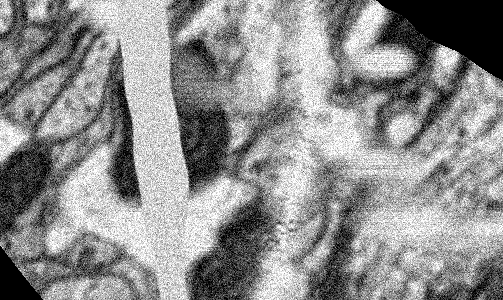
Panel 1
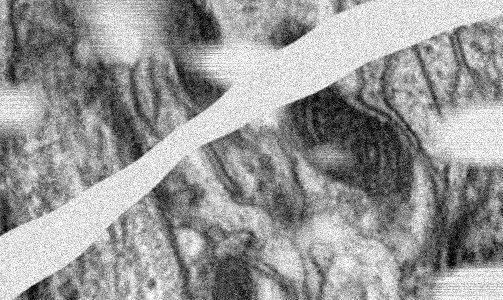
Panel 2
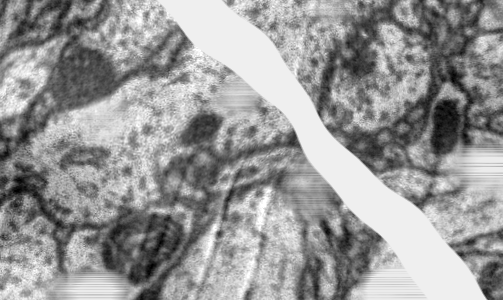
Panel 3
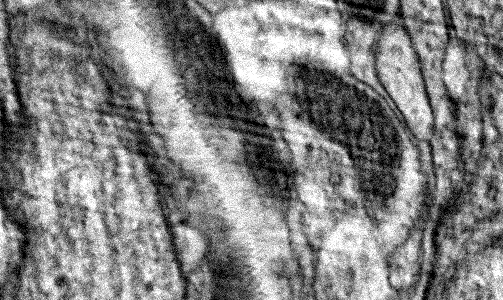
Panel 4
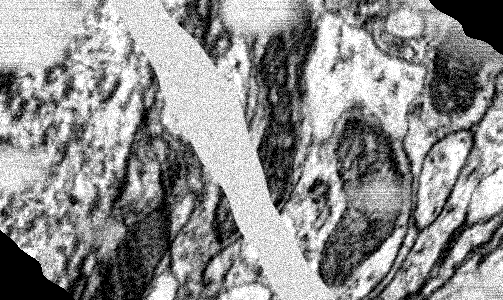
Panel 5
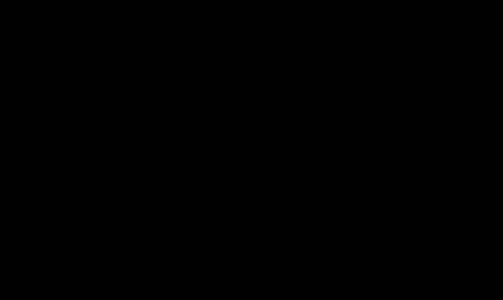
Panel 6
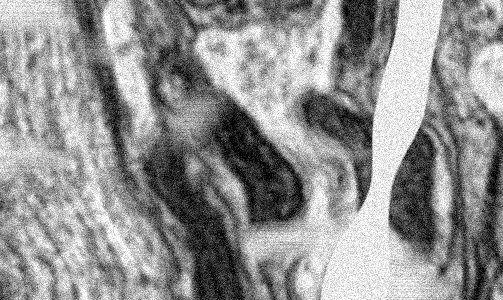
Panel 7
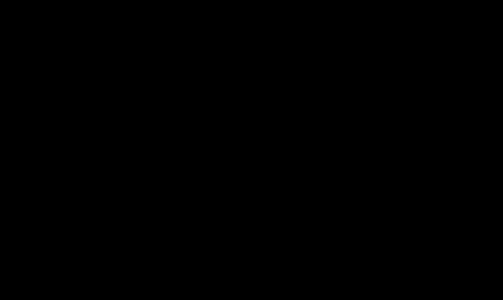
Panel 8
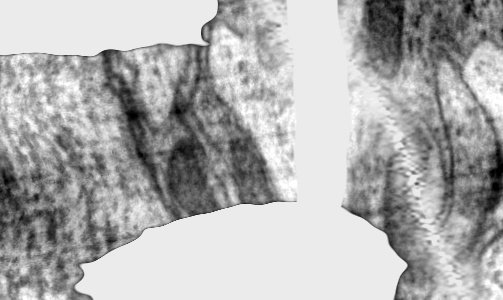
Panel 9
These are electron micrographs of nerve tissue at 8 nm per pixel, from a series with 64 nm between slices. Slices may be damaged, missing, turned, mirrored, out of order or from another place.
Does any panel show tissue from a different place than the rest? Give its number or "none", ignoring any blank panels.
3

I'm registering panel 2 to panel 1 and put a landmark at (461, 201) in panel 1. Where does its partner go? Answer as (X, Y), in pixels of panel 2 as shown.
(95, 268)

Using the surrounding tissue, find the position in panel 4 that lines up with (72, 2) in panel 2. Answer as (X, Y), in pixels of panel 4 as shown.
(72, 21)

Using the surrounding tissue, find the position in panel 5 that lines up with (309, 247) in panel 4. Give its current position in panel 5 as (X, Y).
(218, 282)

